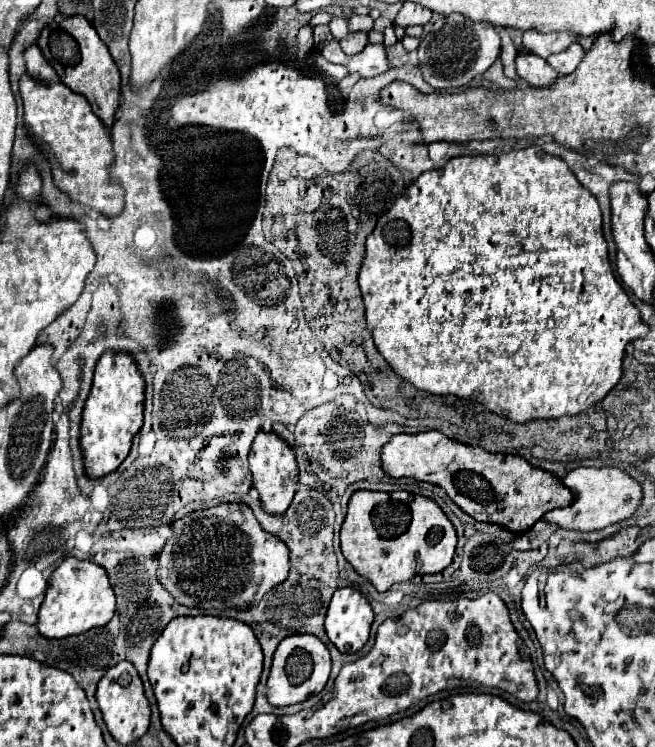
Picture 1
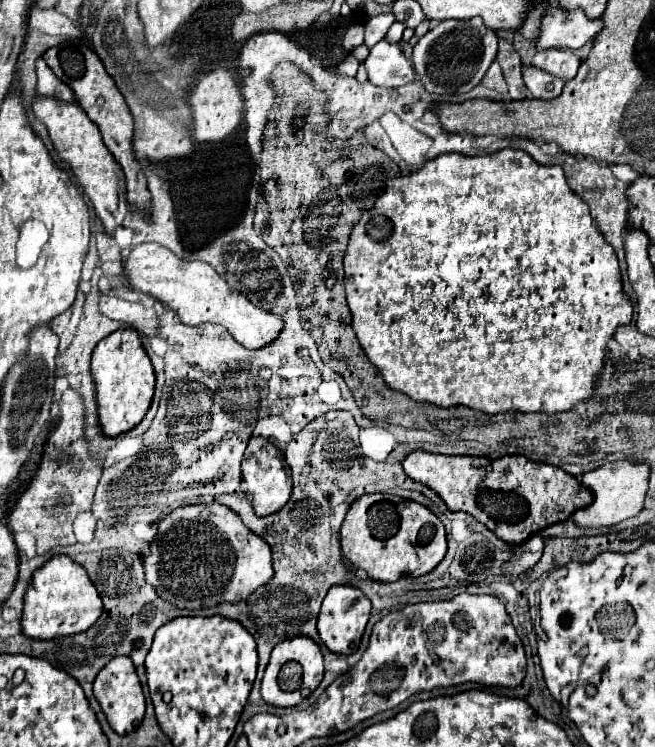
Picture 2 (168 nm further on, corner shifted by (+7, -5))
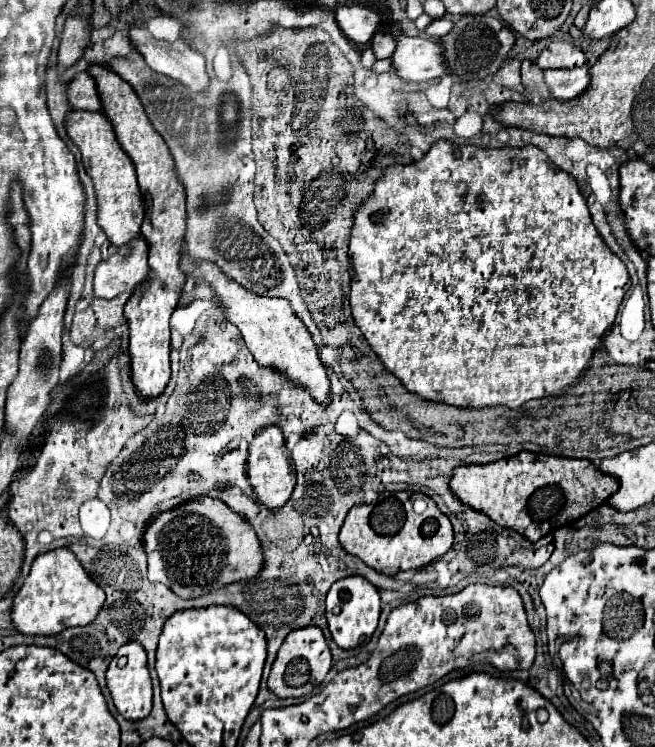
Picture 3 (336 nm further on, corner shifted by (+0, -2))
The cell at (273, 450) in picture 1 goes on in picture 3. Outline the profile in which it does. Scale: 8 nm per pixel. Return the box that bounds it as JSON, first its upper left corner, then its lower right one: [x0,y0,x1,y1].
[248,426,296,510]

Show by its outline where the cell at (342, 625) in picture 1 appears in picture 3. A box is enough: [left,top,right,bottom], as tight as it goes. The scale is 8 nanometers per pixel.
[326,576,380,650]

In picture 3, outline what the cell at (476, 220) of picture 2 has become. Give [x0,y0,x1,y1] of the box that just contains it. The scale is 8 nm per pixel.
[350,140,630,408]

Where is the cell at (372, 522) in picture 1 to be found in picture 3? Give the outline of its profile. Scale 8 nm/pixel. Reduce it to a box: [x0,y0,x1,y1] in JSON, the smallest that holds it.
[340,492,454,576]

